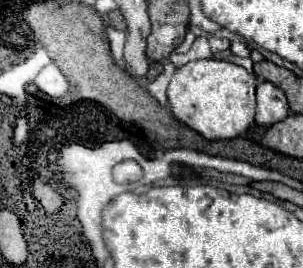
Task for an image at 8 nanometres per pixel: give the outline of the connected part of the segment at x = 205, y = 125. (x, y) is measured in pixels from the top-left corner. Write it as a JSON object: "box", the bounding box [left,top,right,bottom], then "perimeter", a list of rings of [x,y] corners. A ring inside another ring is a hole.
{"box":[168,60,257,140],"perimeter":[[[194,60],[178,68],[168,86],[172,114],[208,140],[232,140],[254,123],[257,77],[226,60]]]}

